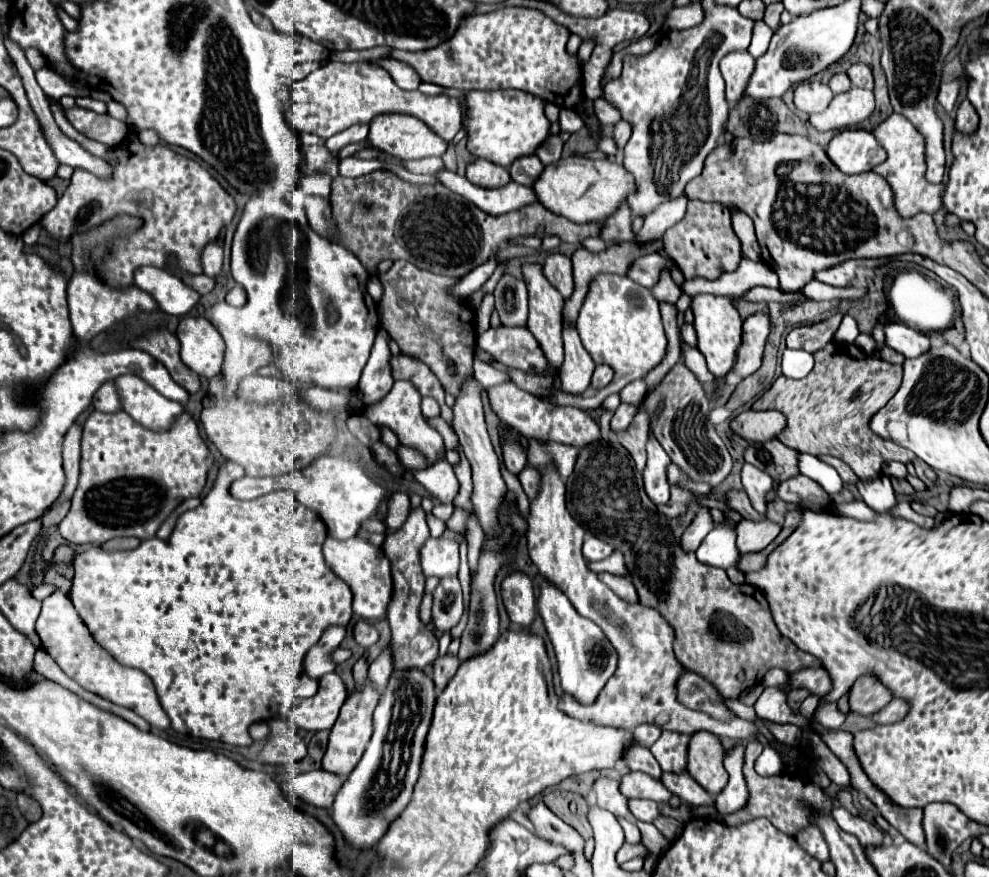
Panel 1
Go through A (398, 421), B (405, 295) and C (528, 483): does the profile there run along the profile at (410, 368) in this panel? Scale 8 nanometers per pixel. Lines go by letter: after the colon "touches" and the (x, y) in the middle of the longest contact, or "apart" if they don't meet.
A: touches (412, 385)
B: touches (427, 366)
C: apart

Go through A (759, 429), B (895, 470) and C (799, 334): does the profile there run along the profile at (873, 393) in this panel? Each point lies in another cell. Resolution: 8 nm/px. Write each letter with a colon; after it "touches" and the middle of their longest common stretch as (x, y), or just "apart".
A: touches (778, 411)
B: touches (891, 461)
C: touches (822, 347)

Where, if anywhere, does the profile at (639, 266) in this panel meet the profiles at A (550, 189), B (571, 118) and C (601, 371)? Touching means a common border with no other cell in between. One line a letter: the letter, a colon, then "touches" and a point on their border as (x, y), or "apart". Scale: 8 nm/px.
A: apart
B: apart
C: apart

